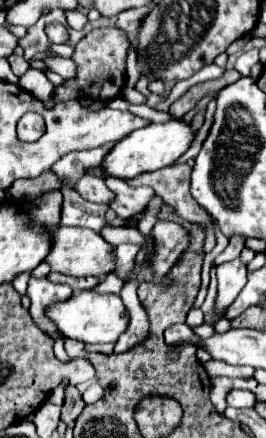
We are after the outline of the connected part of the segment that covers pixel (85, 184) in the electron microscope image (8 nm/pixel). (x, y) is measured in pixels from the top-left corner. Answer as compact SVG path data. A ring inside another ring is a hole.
M83 175L75 185L73 189L87 201L93 201L93 203L103 203L107 205L111 199L113 199L113 193L105 187L105 181L101 177L93 177L93 175Z

